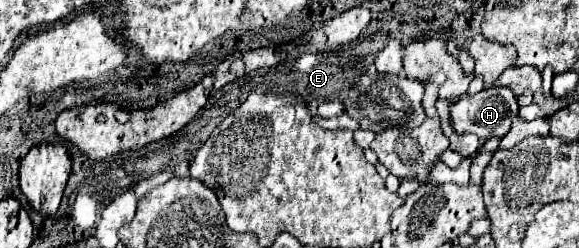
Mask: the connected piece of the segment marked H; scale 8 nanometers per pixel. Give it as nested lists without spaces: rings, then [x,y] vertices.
[[[507,86],[481,90],[475,96],[463,96],[461,100],[453,102],[449,110],[451,110],[451,122],[455,126],[455,132],[459,132],[459,134],[471,132],[471,134],[477,134],[481,140],[505,138],[509,134],[513,122],[519,118],[517,98],[511,92],[511,88],[507,88]]]

